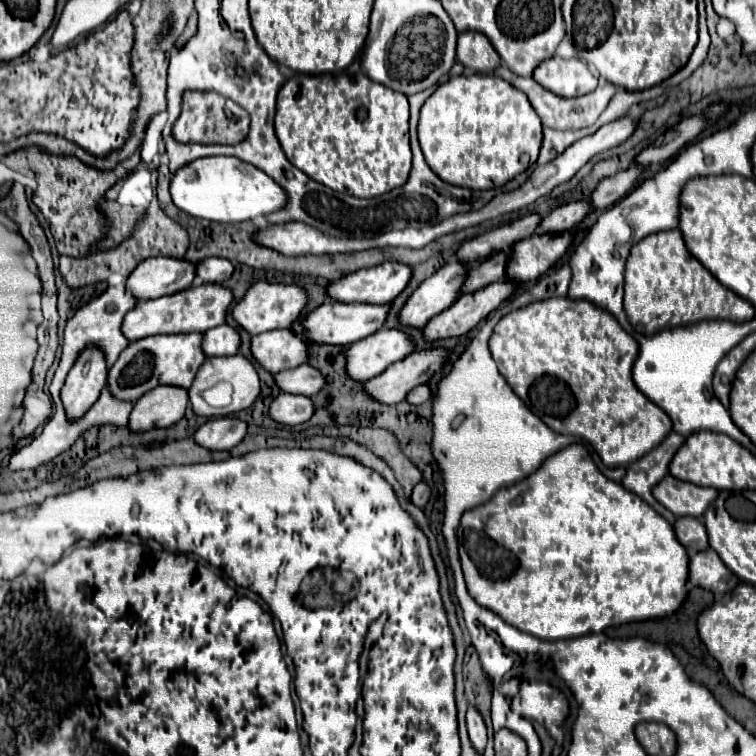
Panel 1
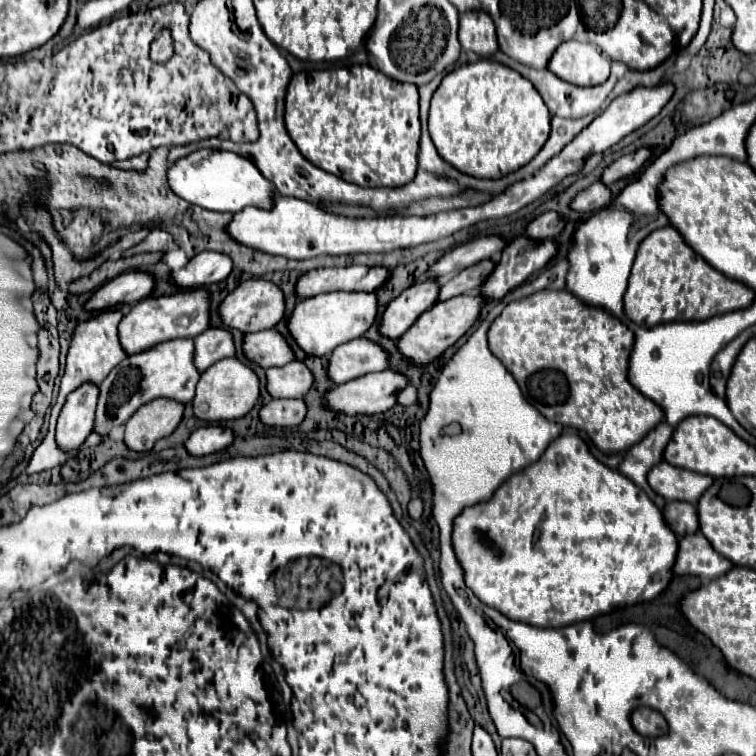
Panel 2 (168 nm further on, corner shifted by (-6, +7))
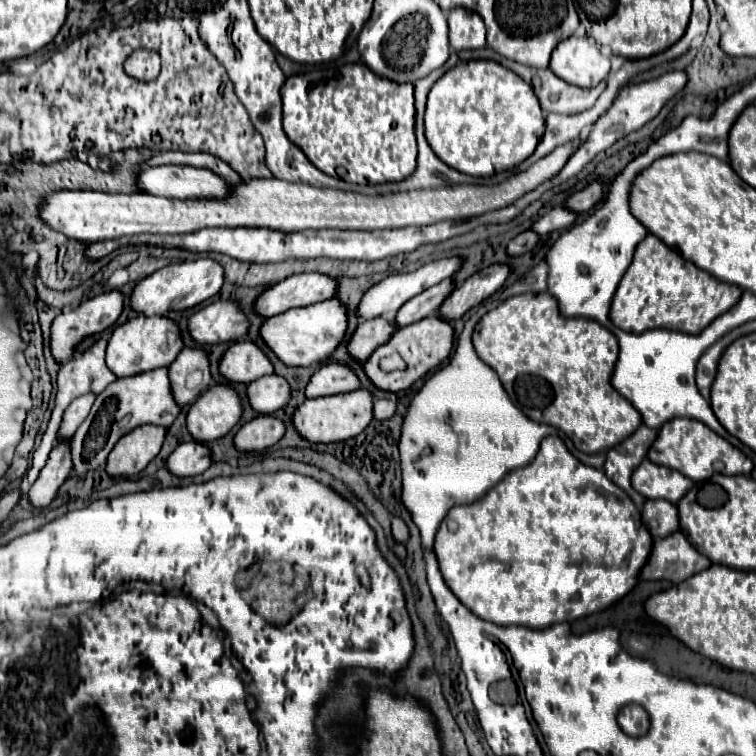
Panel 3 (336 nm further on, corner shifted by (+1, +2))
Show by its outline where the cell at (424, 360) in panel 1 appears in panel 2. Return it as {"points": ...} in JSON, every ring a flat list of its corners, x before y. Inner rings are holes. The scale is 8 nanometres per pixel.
{"points":[[396,370,364,374,326,392,328,408,344,414,378,414,396,404,396,396,406,388,408,378]]}

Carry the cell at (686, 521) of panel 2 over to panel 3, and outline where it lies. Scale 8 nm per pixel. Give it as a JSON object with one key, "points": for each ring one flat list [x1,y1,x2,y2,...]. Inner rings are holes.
{"points":[[647,499,641,509,641,519,653,539,671,535,671,531,679,529,677,507,665,499]]}

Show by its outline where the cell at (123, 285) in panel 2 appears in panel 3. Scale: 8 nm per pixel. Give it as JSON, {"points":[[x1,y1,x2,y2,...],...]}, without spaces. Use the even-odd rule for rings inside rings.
{"points":[[109,291,109,293,101,293,101,295,93,297,93,299,83,301,73,311,57,315,53,319,53,323,51,323,51,355,53,355,53,359,59,365,71,361,71,357,75,357,77,345,83,339,109,329,117,321,117,317,121,315,121,311,123,311,123,295,119,291]]}

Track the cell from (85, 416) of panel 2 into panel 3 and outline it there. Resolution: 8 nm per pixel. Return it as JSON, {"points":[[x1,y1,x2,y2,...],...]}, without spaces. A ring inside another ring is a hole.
{"points":[[69,443,55,445,47,465,43,467,39,479,29,487,29,503,35,509,45,509,51,505,51,501,57,497,59,487,71,473,71,455,69,455]]}

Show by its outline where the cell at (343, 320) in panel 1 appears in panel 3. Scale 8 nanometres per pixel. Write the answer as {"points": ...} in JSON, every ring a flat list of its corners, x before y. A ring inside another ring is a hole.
{"points":[[327,299,321,303,313,303,309,307,285,311,281,315,263,321,259,335,285,365,305,367,305,365,317,365,319,361,327,359,341,343,345,329,347,329,345,307,337,299]]}

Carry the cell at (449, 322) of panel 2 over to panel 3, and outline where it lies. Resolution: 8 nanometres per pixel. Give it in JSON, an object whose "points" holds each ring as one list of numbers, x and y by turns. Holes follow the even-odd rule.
{"points":[[439,315,435,317,427,317,427,319,421,319,417,323,411,323,403,329,397,329,389,343,377,347,373,351,373,355,363,363,363,371,365,375,369,377,369,381,379,387,381,391,389,391,389,393,399,393,403,389,409,389,417,379,421,379,423,375,427,375,431,369,435,369,443,359,447,359,447,355,451,353,451,347,453,347,453,327,451,323,443,321],[391,353,399,353,405,361,407,361,407,369,405,371,395,371,395,373,383,373,379,369,379,361,383,357,389,357]]}

